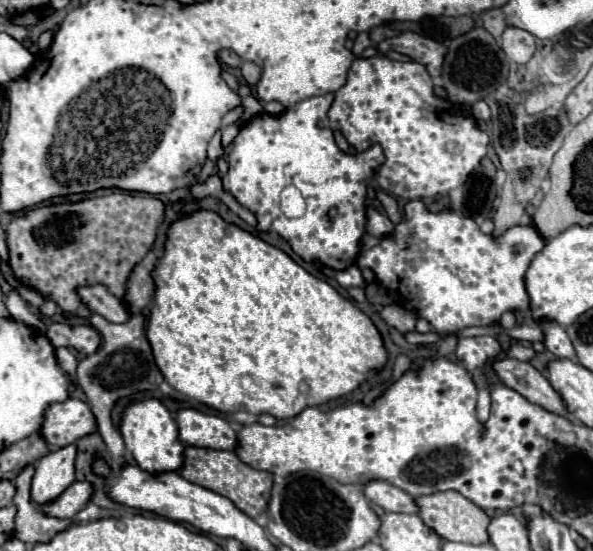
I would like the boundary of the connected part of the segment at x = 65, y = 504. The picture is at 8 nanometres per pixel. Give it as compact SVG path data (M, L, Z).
M72 483L62 495L58 495L54 501L48 501L44 505L40 505L40 511L50 515L50 517L58 517L58 519L70 519L76 511L80 511L92 493L92 485L90 483Z

